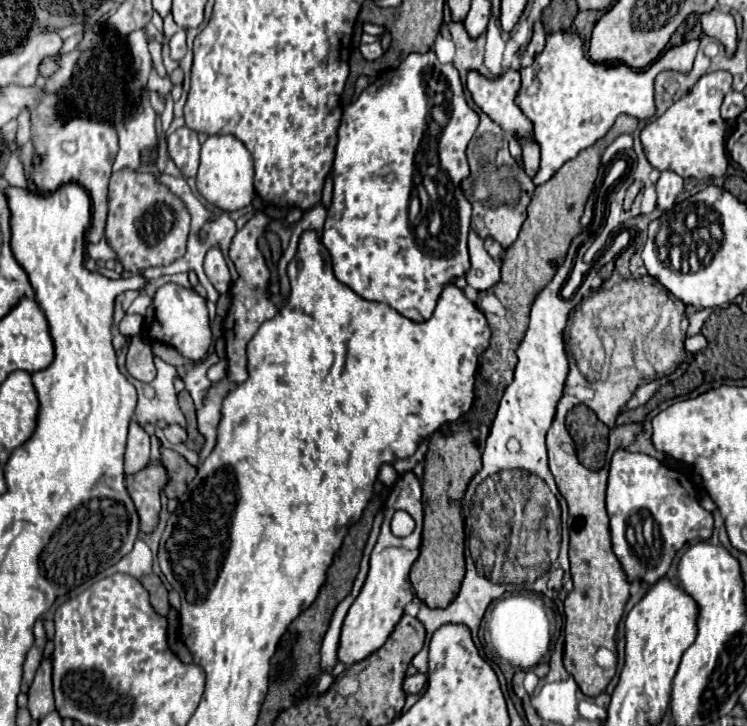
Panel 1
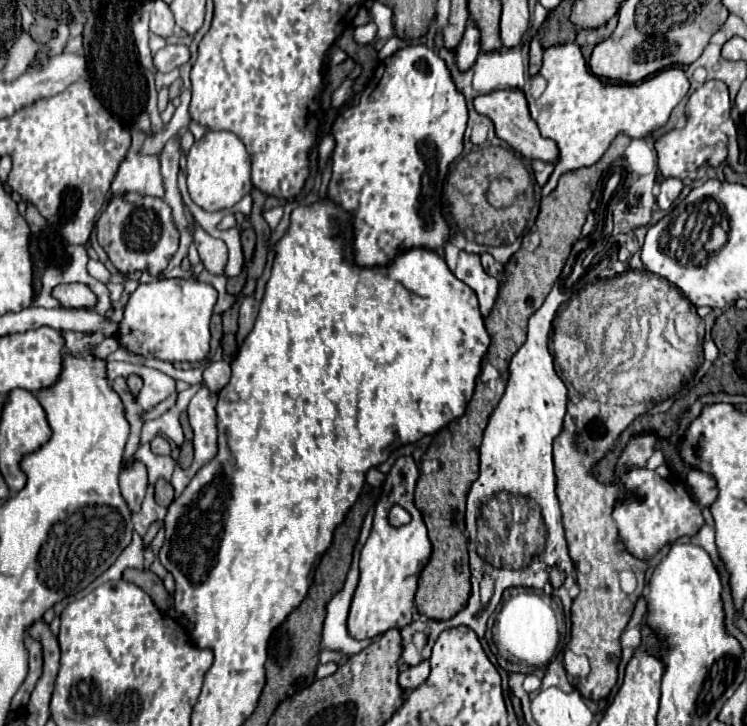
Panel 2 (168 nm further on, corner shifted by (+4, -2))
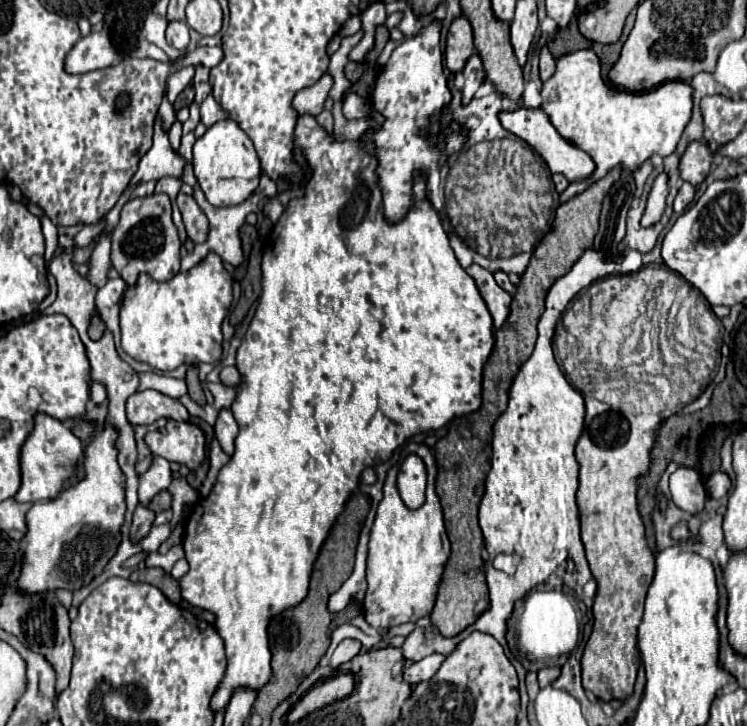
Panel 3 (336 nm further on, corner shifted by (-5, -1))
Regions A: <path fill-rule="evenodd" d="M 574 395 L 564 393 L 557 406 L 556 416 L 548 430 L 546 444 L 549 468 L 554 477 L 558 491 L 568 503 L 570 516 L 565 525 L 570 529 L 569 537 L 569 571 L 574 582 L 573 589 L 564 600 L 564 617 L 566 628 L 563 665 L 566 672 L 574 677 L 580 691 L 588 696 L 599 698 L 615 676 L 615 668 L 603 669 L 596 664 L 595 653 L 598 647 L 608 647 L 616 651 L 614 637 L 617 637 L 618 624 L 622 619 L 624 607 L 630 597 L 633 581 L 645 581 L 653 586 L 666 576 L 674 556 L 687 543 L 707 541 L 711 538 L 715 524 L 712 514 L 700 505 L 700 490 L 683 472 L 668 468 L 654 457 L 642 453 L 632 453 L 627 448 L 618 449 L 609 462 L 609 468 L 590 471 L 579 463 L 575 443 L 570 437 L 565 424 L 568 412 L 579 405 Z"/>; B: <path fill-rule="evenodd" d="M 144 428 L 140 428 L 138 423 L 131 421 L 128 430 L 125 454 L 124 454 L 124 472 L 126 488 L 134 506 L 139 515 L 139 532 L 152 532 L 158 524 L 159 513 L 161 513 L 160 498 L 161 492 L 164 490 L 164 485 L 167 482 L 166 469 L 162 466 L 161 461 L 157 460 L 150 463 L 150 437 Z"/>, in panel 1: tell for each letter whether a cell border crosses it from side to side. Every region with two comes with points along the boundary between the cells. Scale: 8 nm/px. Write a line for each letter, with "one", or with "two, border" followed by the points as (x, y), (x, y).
A: two, border (609, 468), (605, 506), (609, 519), (612, 550), (630, 582)
B: two, border (150, 463), (137, 474), (125, 476)

